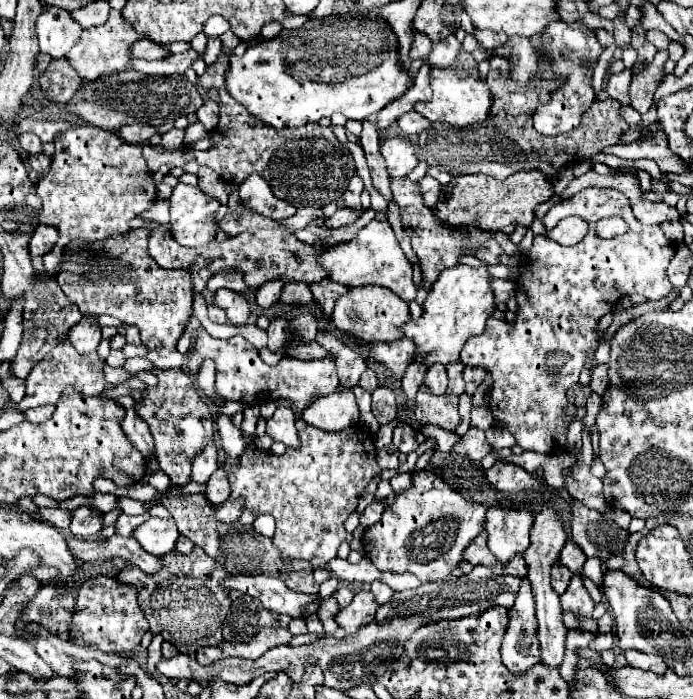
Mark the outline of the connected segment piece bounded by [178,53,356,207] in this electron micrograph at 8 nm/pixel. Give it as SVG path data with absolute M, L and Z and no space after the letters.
M220 55L212 67L200 77L204 89L216 87L220 93L220 123L214 131L214 147L208 151L184 151L178 149L178 167L184 167L190 161L210 167L226 183L240 185L250 173L262 175L272 187L274 195L296 205L296 207L324 207L326 203L340 201L344 195L350 177L354 175L354 159L344 145L336 139L322 135L318 123L308 123L298 129L270 129L254 119L238 101L230 97L224 89L224 71L228 69L228 55Z

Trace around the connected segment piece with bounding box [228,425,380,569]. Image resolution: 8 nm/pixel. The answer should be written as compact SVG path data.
M306 425L306 429L299 431L299 436L302 437L300 449L288 449L282 456L260 451L258 457L258 449L250 445L244 449L238 467L228 475L232 487L230 499L236 501L238 497L242 497L244 499L242 511L250 511L256 515L270 513L276 519L276 533L272 541L276 549L282 553L282 561L306 559L316 569L322 565L326 567L336 557L338 547L346 537L344 529L346 517L358 507L358 497L368 485L368 481L380 472L376 463L374 443L366 441L364 445L364 441L354 439L356 434L357 431L353 427L349 428L347 435L344 435L342 431L324 431L314 425Z

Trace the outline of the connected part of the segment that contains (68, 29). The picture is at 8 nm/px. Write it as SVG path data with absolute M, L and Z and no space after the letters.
M52 7L40 14L36 20L35 31L40 51L48 53L52 59L64 57L82 33L80 25L70 21L68 11L58 7Z

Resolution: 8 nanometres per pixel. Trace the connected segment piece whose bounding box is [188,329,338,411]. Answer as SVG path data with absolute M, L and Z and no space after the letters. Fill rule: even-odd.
M200 329L188 353L188 371L196 373L200 369L202 359L208 357L216 361L216 393L224 401L240 401L244 405L264 405L268 401L290 399L300 411L304 411L316 395L330 395L338 387L334 353L328 353L324 359L316 361L298 361L286 355L284 359L280 359L278 365L270 367L264 365L258 351L244 337L236 335L226 341L220 341L210 337L204 329Z

